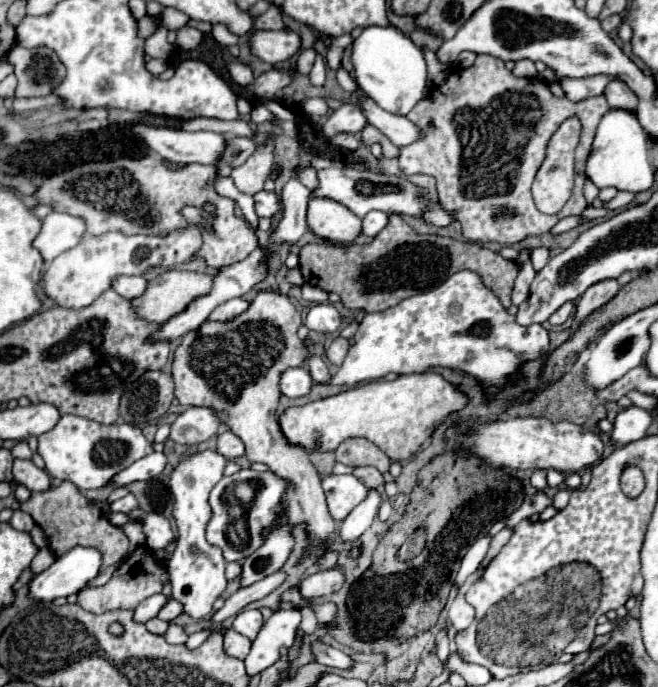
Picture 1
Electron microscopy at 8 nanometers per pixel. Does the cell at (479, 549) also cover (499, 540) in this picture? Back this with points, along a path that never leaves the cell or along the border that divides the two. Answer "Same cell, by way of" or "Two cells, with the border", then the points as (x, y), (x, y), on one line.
Two cells, with the border (480, 567), (480, 564), (484, 561), (484, 558), (486, 558), (486, 556), (488, 555), (488, 550), (490, 549), (492, 538)

